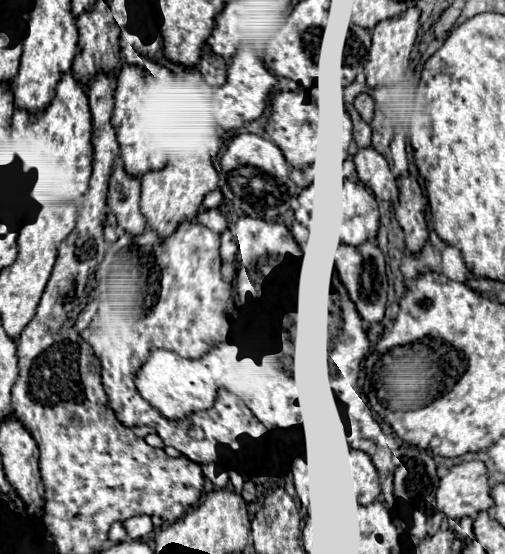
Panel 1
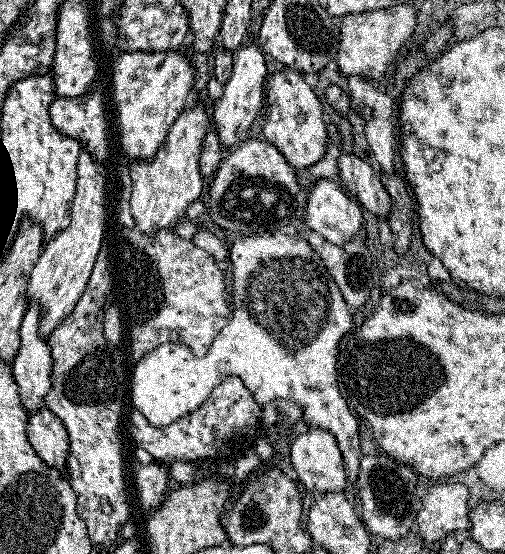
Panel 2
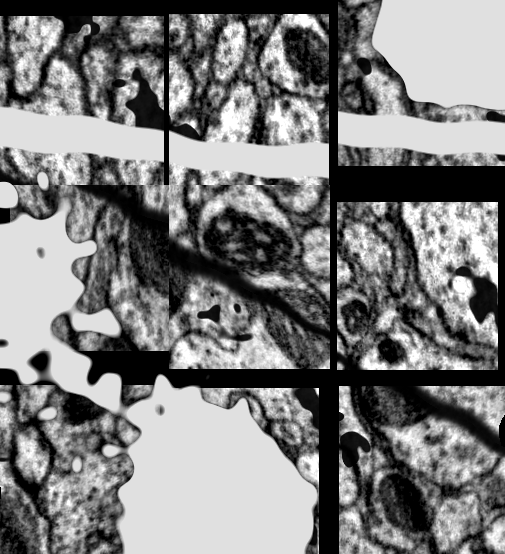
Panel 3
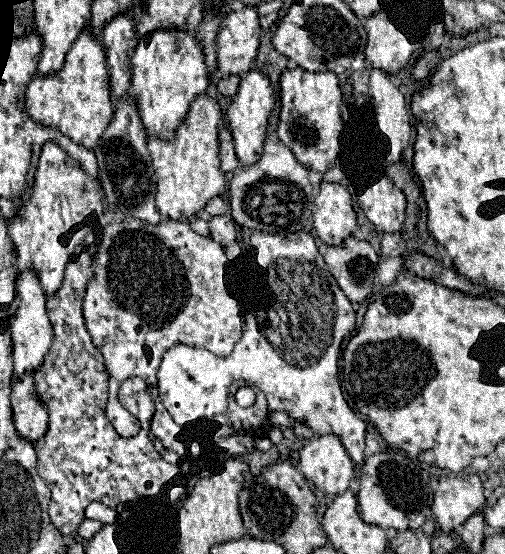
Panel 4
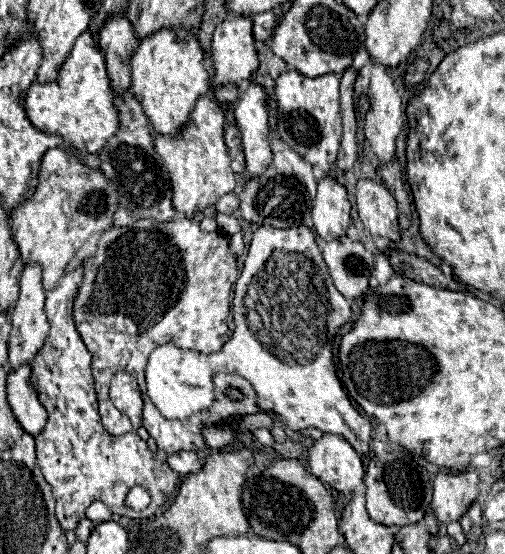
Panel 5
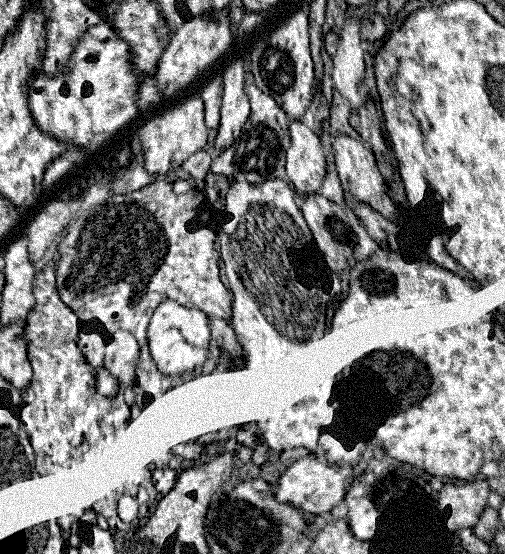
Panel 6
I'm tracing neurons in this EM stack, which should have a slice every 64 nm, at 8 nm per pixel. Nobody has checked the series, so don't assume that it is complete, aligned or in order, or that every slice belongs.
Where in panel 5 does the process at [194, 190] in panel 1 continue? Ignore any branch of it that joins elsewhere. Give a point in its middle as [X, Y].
[198, 159]

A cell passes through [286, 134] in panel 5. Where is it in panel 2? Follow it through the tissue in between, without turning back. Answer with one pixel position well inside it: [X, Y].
[295, 123]

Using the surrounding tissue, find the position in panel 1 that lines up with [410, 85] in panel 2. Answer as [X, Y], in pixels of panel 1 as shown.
[419, 79]

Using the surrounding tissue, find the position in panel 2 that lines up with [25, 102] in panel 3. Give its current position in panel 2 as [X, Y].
[74, 93]

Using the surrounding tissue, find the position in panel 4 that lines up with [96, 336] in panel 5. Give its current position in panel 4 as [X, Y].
[104, 337]

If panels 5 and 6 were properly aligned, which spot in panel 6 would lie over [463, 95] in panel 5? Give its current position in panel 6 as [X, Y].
[430, 52]

